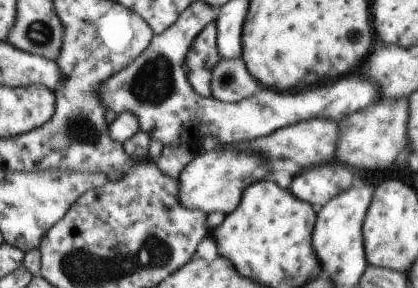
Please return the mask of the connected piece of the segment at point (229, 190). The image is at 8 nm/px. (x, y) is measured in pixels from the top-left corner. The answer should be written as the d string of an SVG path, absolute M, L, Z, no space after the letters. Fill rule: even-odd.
M218 145L210 151L203 151L184 167L178 177L178 197L180 205L186 209L204 211L206 215L213 212L232 213L240 203L242 193L257 181L270 178L270 163L264 155L232 151Z

